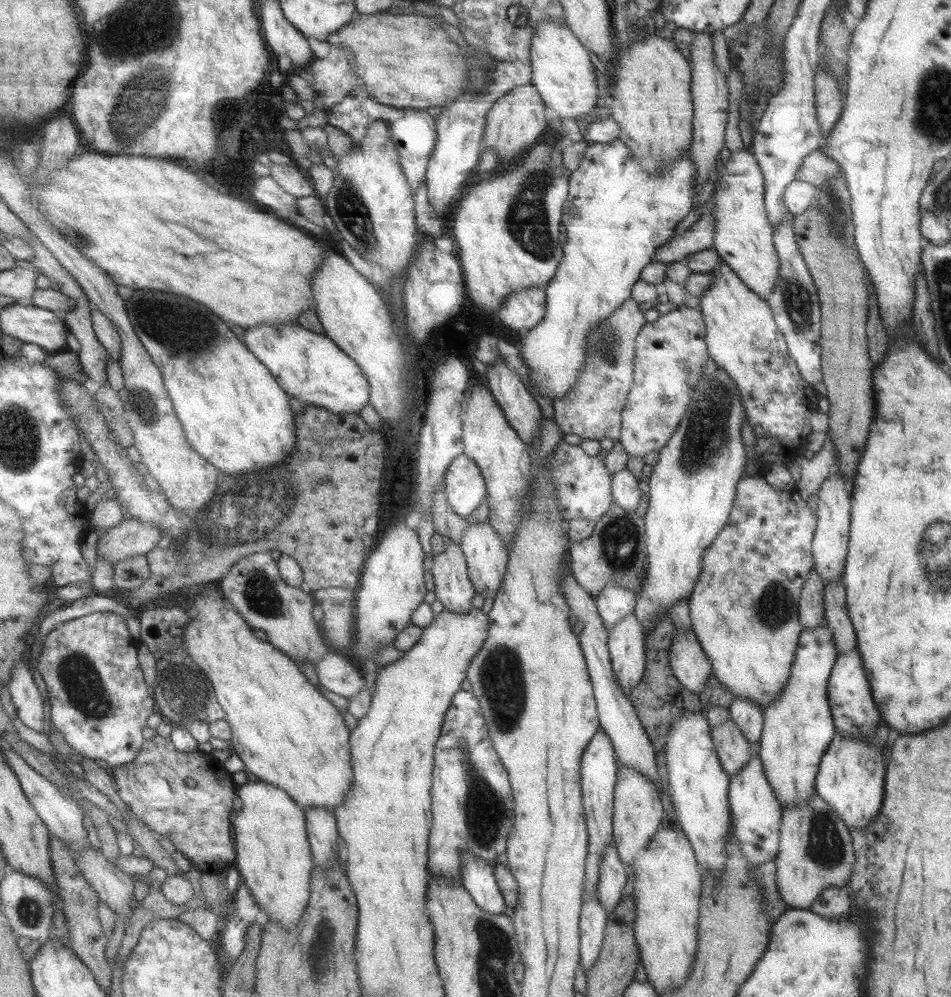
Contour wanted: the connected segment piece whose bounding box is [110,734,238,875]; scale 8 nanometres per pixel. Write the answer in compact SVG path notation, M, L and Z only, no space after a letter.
M155 734L150 739L145 741L139 756L135 758L133 762L128 762L122 765L117 765L115 767L110 767L111 773L117 781L119 794L122 799L128 804L128 807L143 821L145 824L149 825L155 832L161 834L161 836L168 836L178 848L179 851L183 852L187 858L190 858L194 864L195 868L198 869L203 874L215 874L223 872L223 870L229 870L234 868L237 860L237 849L236 840L233 840L233 818L231 818L231 812L233 812L233 800L237 798L237 793L235 792L235 785L233 784L233 776L228 773L223 768L222 763L215 760L215 756L211 753L197 750L195 752L181 752L177 750L175 743L172 741L171 737L163 737Z

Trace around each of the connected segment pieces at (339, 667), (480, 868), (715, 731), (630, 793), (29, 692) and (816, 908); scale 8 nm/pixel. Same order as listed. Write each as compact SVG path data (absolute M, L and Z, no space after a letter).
M333 650L317 662L315 668L323 688L348 700L364 690L365 681L361 670L353 666L343 652Z
M468 850L462 853L464 854L461 868L463 885L479 907L489 913L501 914L506 904L495 879L496 863L483 860Z
M730 718L723 724L712 727L710 734L719 764L723 772L731 778L751 758L752 750L749 741L743 738L736 724Z
M622 765L616 773L612 804L612 843L615 845L619 860L625 868L629 868L633 859L649 844L651 837L660 827L661 819L665 818L665 814L661 807L660 793L646 776Z
M22 660L13 668L9 692L17 710L17 716L27 725L42 733L45 730L45 702L41 690L33 678L28 660Z
M829 887L821 890L815 903L808 910L830 919L846 919L851 916L852 900L847 888Z

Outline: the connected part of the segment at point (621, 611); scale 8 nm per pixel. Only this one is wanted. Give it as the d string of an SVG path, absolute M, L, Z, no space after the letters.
M608 584L594 597L598 615L607 629L615 626L634 609L636 593Z

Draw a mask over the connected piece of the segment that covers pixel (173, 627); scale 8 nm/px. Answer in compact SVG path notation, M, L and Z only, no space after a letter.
M175 605L165 608L147 607L140 615L143 628L141 638L155 654L157 674L153 694L156 697L156 706L165 718L163 723L189 727L198 720L209 723L225 720L227 713L219 702L214 684L187 650L186 628L192 621L191 612L185 606Z

